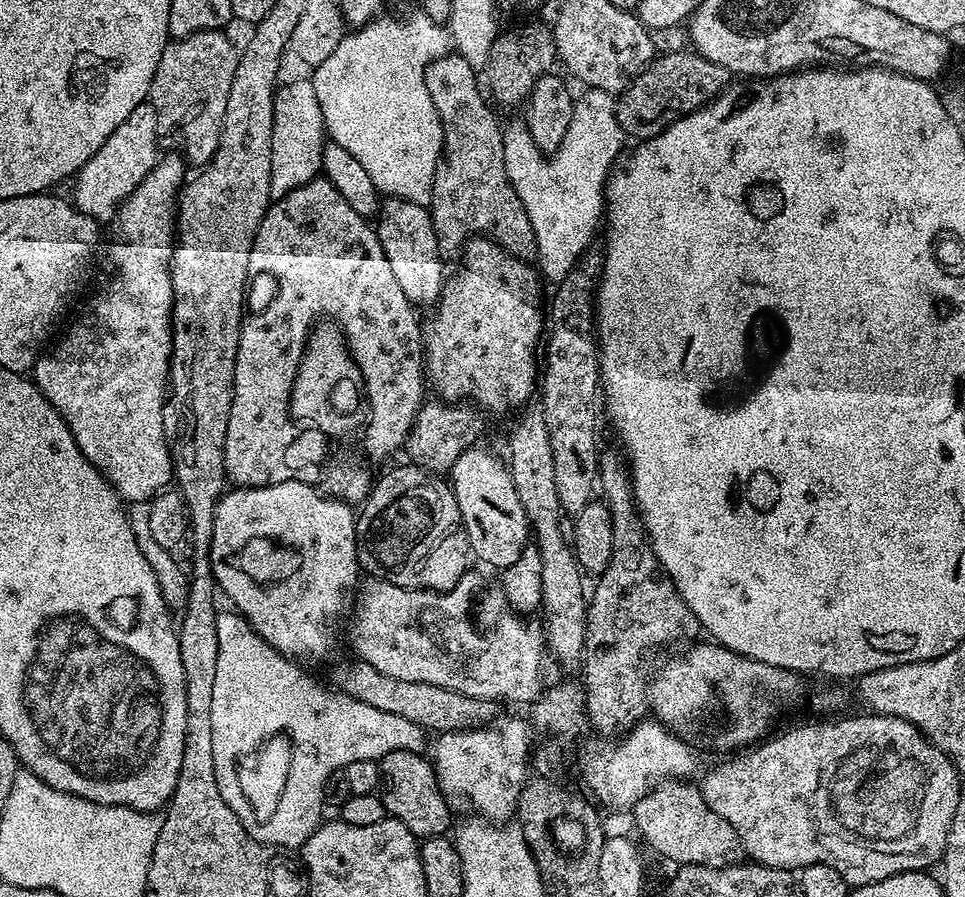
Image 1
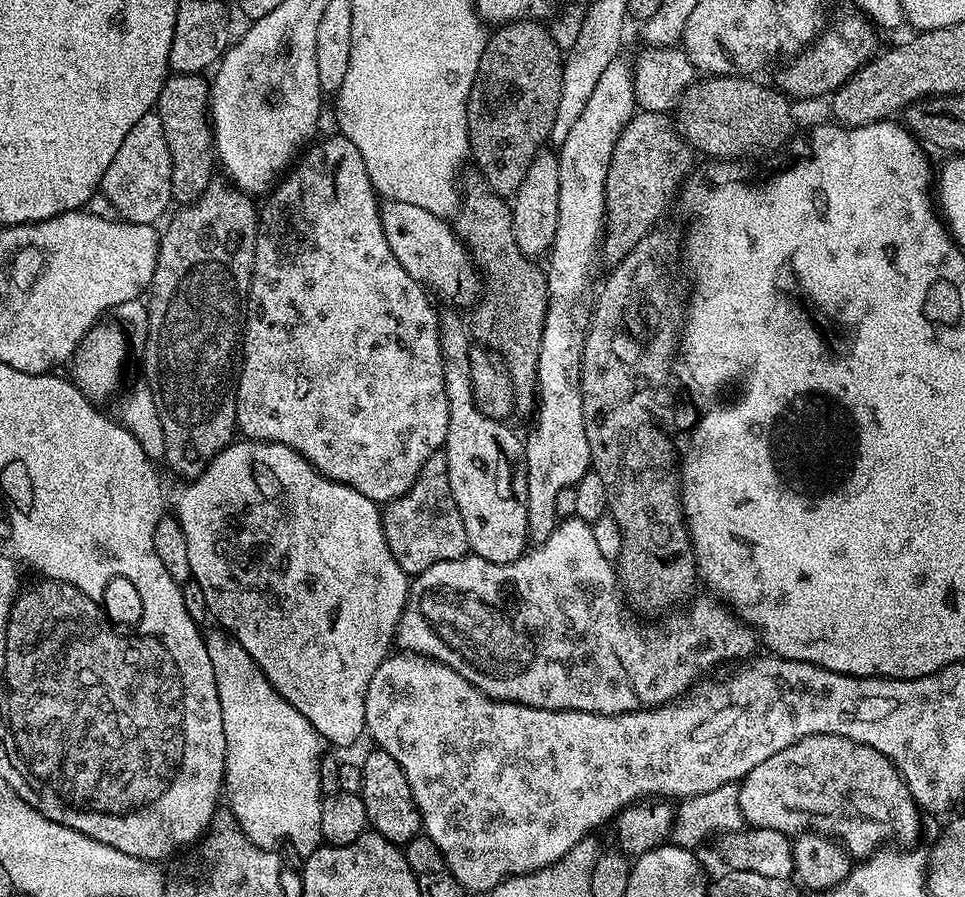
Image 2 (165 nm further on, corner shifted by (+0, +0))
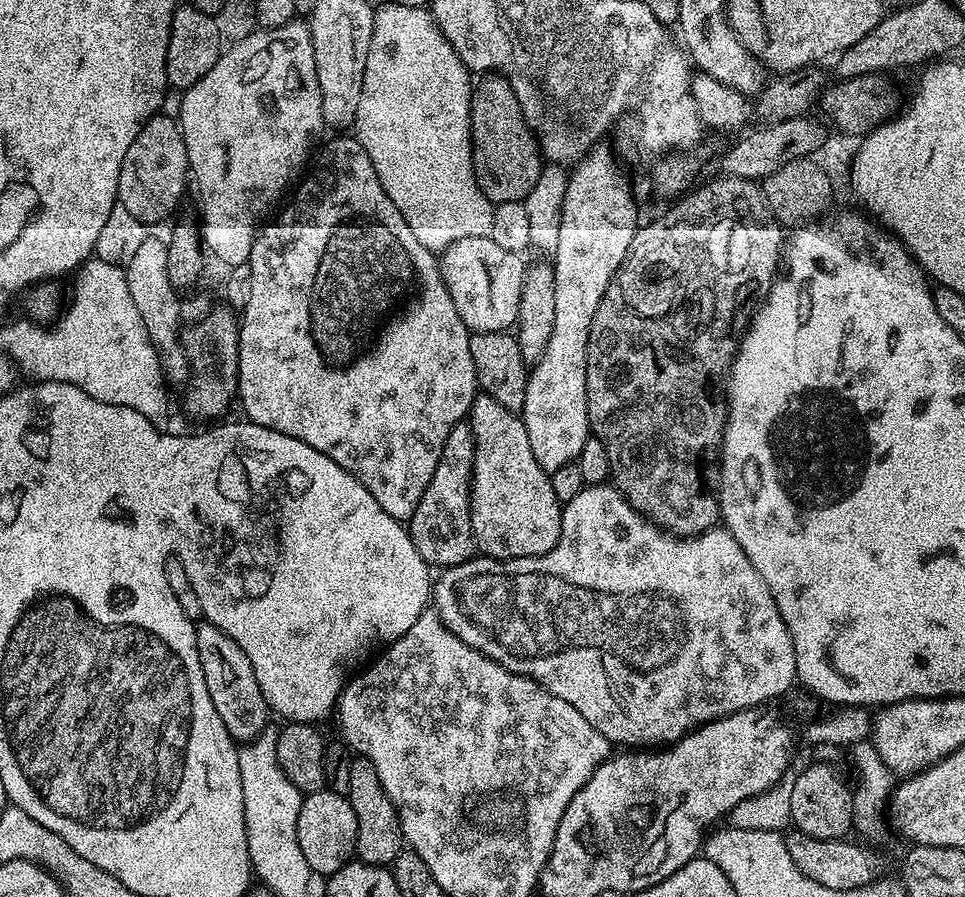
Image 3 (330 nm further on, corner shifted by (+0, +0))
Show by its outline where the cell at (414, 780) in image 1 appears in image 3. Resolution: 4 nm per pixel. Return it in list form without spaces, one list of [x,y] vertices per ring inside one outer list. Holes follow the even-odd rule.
[[[356,756],[350,766],[350,790],[347,795],[350,806],[354,806],[354,818],[358,818],[358,838],[356,839],[355,855],[361,864],[391,865],[392,859],[405,847],[404,835],[400,829],[400,819],[395,806],[390,802],[382,782],[378,782],[378,770],[374,770],[374,762],[365,756]]]

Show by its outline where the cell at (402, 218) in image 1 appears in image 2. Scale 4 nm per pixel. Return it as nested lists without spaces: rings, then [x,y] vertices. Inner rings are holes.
[[[448,306],[445,312],[439,313],[440,349],[444,363],[444,381],[446,382],[446,402],[450,410],[450,422],[446,430],[444,447],[446,470],[450,490],[454,494],[454,502],[458,506],[458,514],[462,514],[462,526],[466,526],[468,547],[475,555],[486,558],[490,562],[512,564],[519,556],[523,556],[529,547],[528,519],[526,518],[526,474],[528,463],[524,457],[525,441],[509,425],[502,420],[495,420],[482,410],[476,408],[474,402],[474,386],[470,374],[470,350],[473,341],[470,339],[470,328],[458,313]]]

